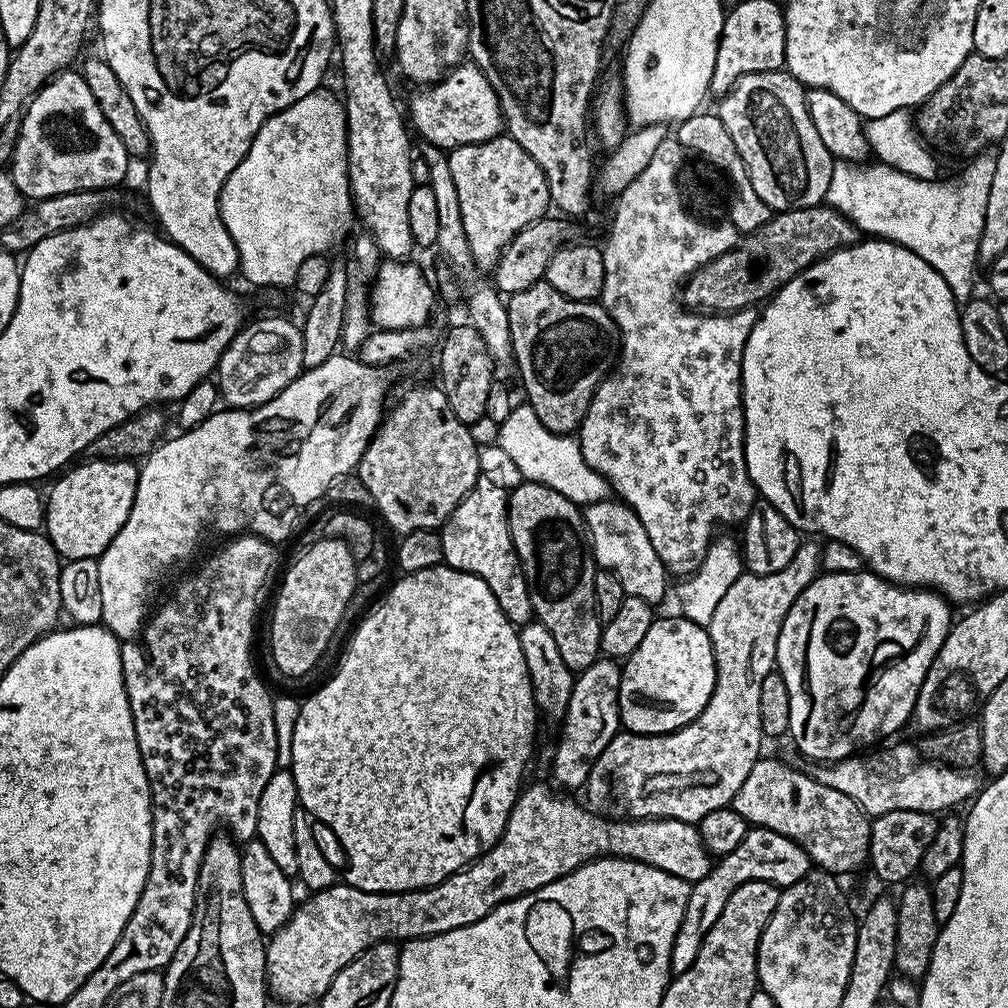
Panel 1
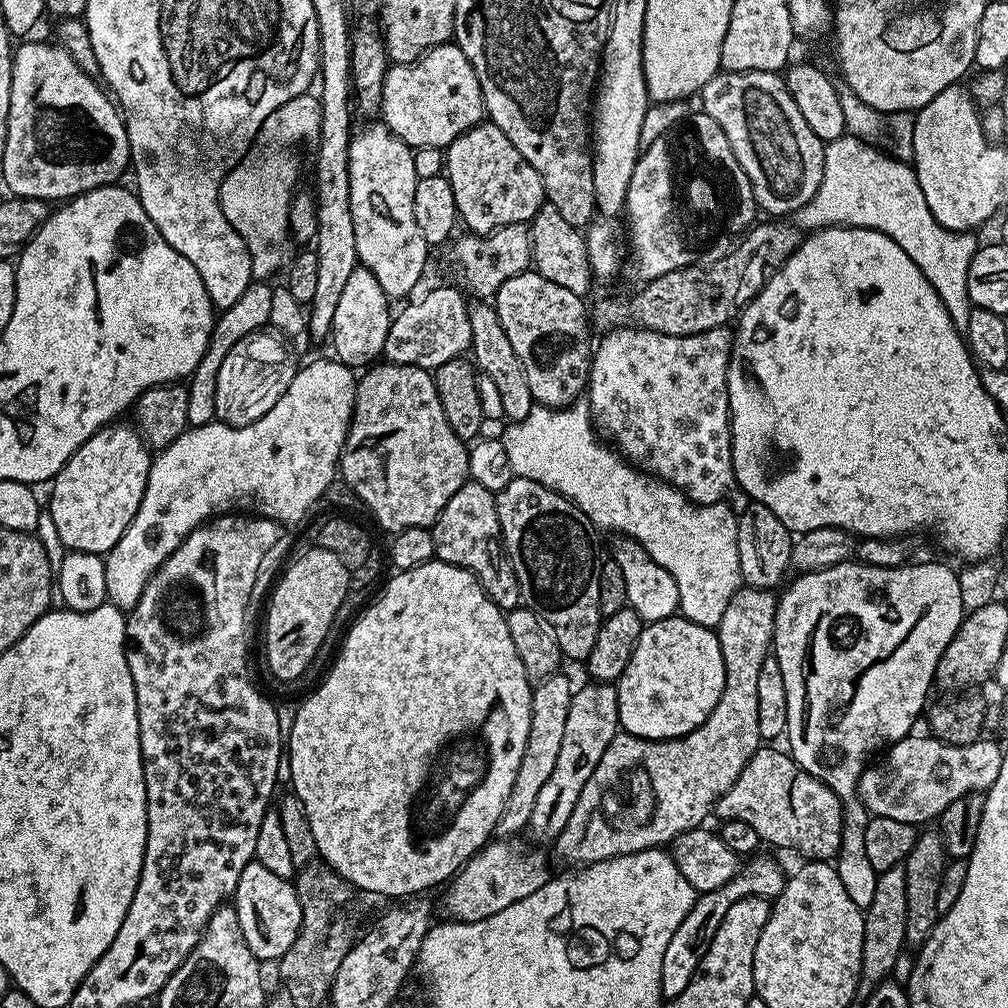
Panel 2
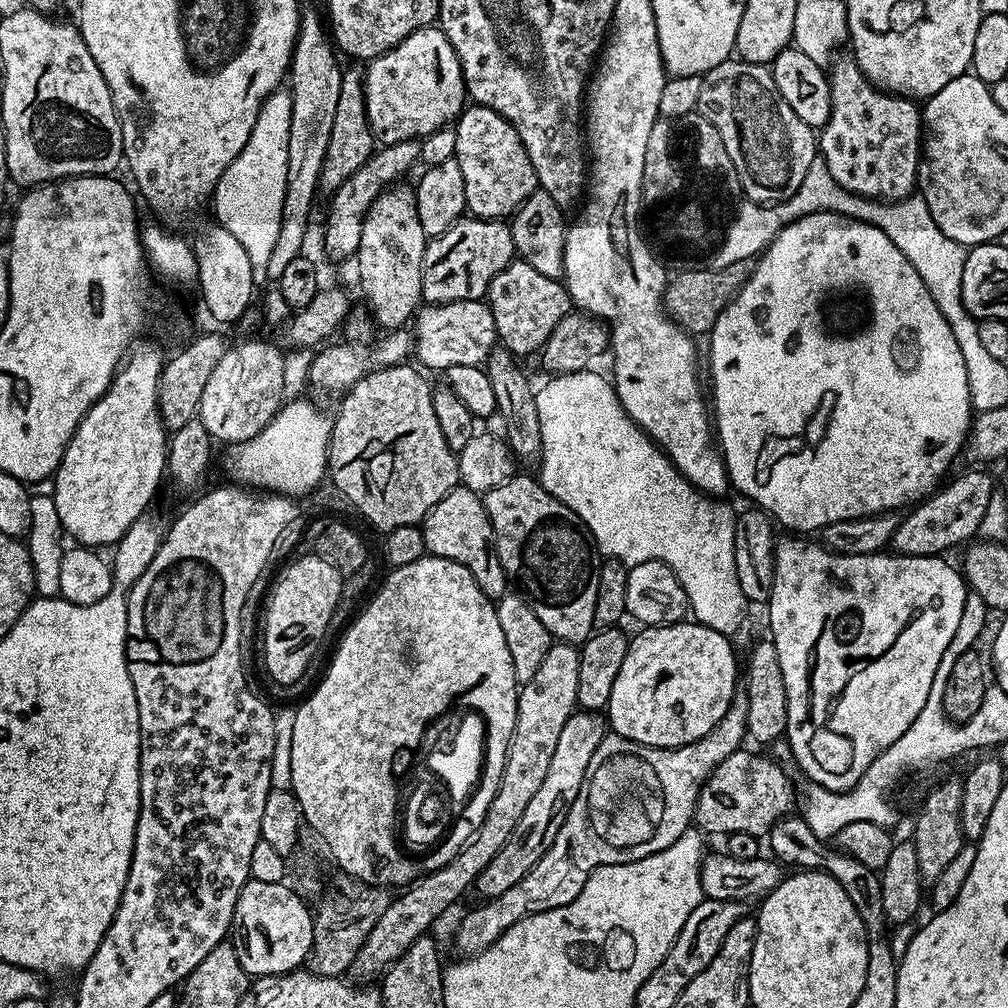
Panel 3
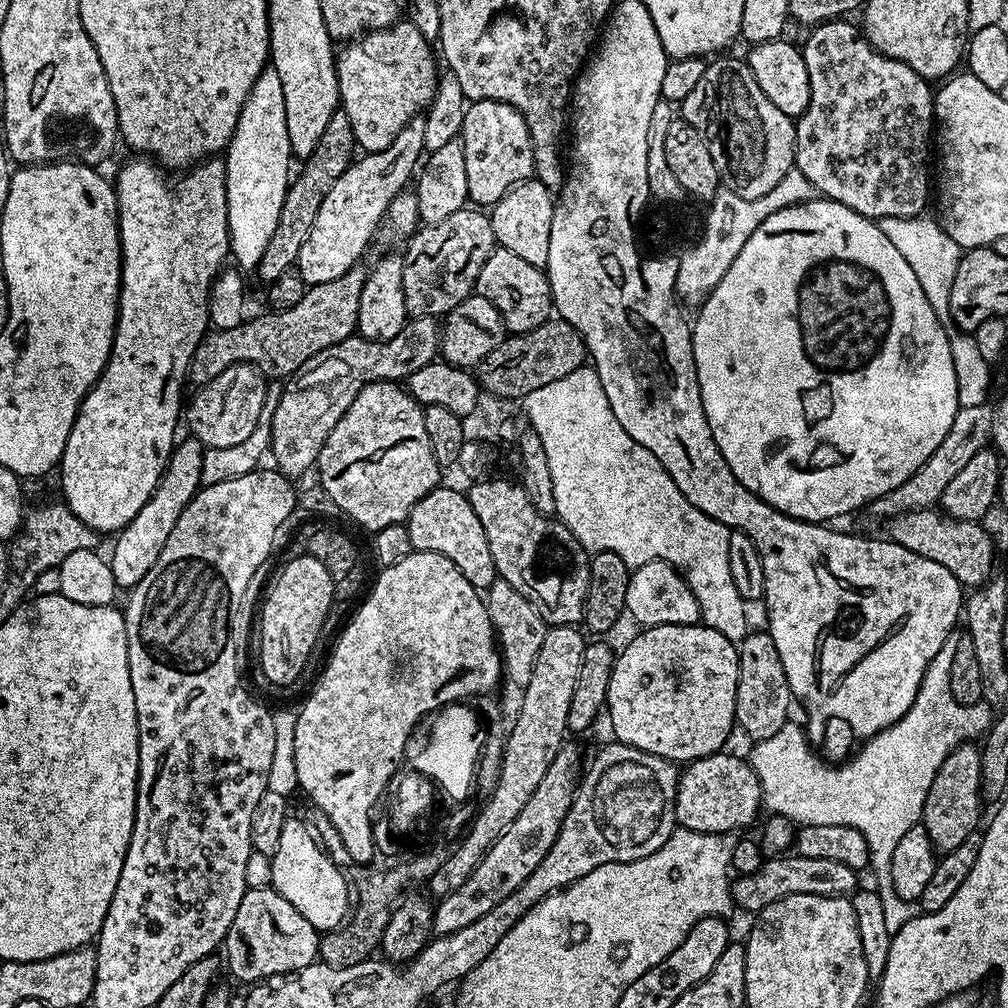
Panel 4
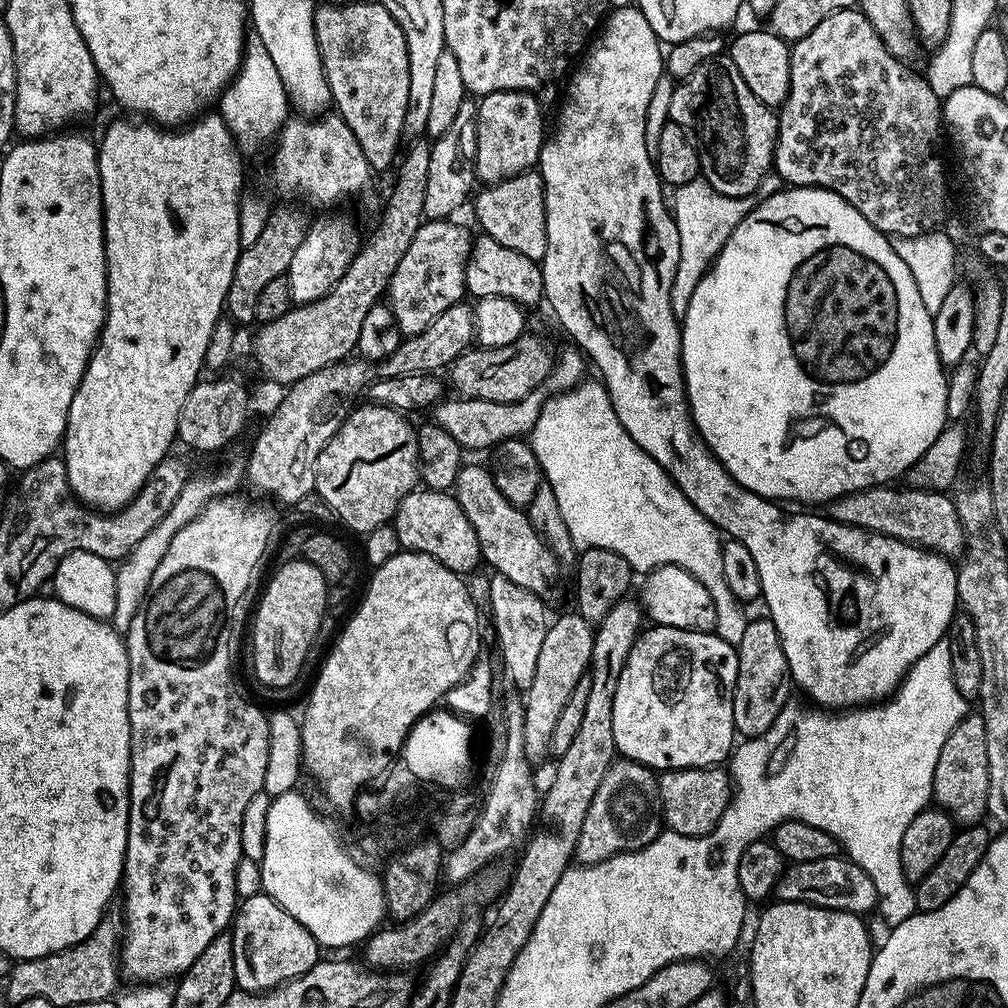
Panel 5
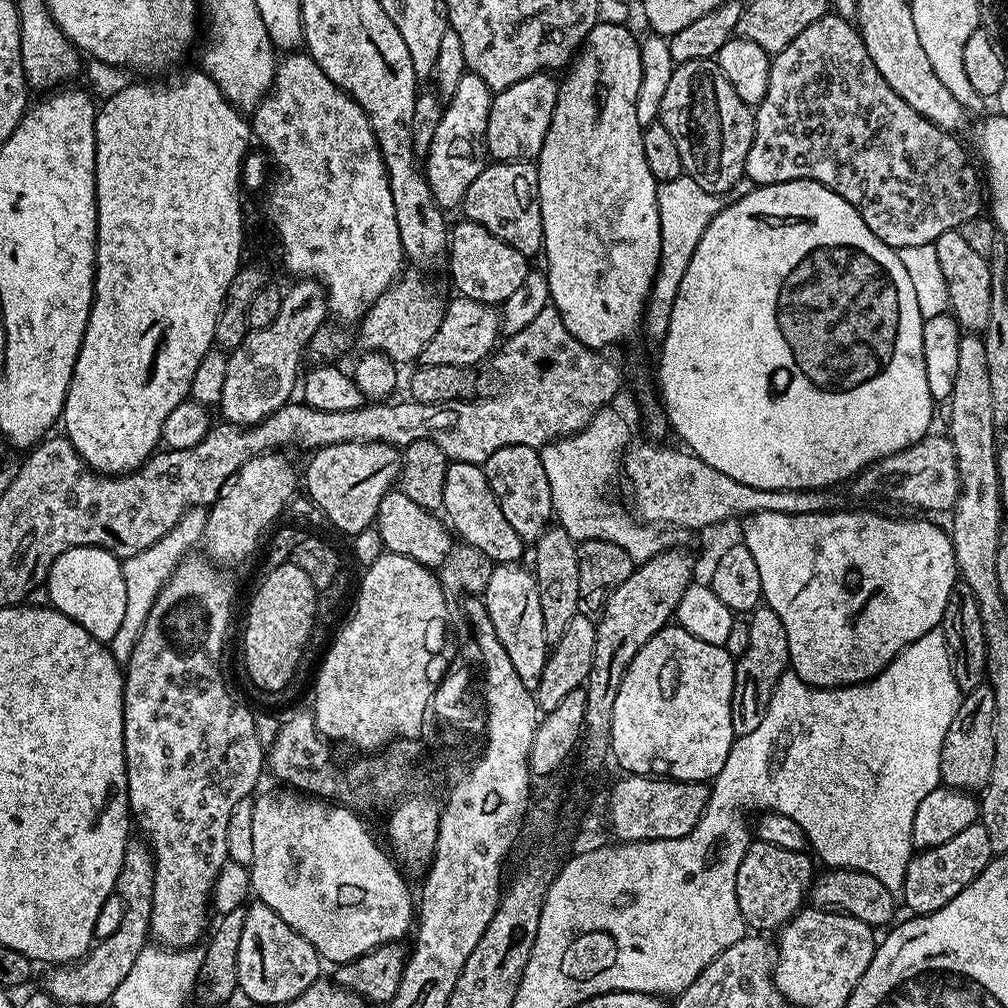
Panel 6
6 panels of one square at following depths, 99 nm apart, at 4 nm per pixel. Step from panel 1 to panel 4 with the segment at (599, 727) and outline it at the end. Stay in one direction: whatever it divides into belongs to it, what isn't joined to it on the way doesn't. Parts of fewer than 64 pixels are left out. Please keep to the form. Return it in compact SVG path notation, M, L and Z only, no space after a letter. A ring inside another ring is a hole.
M565 742L558 750L554 762L550 762L550 770L546 770L546 778L542 778L542 782L538 782L538 790L534 790L534 794L530 794L530 802L526 802L522 814L518 814L518 818L514 818L514 822L500 835L498 842L494 842L494 846L488 849L488 853L483 856L474 872L470 874L470 878L466 878L466 882L462 882L462 886L458 886L458 890L439 897L432 913L432 930L436 936L454 934L454 930L462 930L462 926L470 926L470 922L478 922L478 918L482 918L482 914L490 914L490 910L494 910L494 906L498 906L498 902L502 902L502 898L510 898L510 894L514 894L514 890L518 890L522 886L522 882L526 882L526 878L530 878L530 874L534 874L534 870L540 865L542 858L546 858L550 846L554 846L554 842L558 838L560 827L570 810L572 797L576 794L581 776L580 748L572 742Z

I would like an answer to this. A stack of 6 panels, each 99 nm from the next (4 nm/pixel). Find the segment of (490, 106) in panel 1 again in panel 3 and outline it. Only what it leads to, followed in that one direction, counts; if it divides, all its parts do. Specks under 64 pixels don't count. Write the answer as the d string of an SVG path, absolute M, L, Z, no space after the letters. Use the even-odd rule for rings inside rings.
M439 26L419 28L397 48L367 61L364 92L368 124L384 146L428 137L451 125L466 107L460 59Z

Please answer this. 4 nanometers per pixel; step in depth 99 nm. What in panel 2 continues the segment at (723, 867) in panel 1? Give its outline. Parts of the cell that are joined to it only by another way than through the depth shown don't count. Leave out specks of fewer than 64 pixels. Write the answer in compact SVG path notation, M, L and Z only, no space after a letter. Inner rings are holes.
M753 855L741 867L740 873L730 882L726 882L726 886L713 892L697 895L690 914L686 914L686 918L682 918L682 926L678 926L678 930L674 930L674 938L670 938L670 946L666 946L666 954L662 954L661 997L677 996L682 994L682 990L686 990L686 986L690 986L690 982L696 976L698 966L714 938L714 930L718 930L718 926L722 926L722 918L726 918L726 910L730 910L730 906L734 906L734 902L747 896L761 896L762 899L771 901L780 895L784 888L786 872L780 869L778 861L760 855Z

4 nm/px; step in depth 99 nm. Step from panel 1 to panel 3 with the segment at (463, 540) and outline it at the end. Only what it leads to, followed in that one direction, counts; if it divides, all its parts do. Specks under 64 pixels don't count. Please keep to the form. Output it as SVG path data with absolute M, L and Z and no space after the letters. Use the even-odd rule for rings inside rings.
M458 486L442 498L424 515L424 546L431 555L447 558L466 566L478 582L478 590L495 602L509 591L510 577L505 572L502 562L496 553L496 541L492 538L492 523L486 514L486 506L481 493L463 486Z

